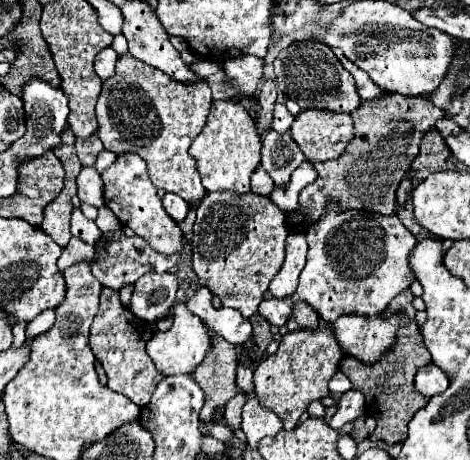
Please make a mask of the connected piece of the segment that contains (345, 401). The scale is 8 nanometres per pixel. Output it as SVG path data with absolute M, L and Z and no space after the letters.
M349 390L339 398L337 412L329 420L329 426L335 428L335 430L341 430L343 424L353 422L361 416L365 416L365 398L359 390Z

